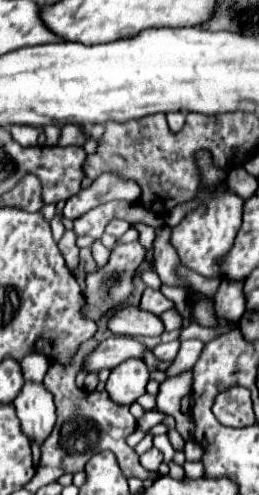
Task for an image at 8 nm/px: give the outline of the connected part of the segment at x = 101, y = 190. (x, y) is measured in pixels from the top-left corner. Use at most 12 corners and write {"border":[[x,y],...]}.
{"border":[[103,173],[91,187],[67,199],[63,215],[77,219],[111,201],[135,203],[141,187],[135,181]]}

